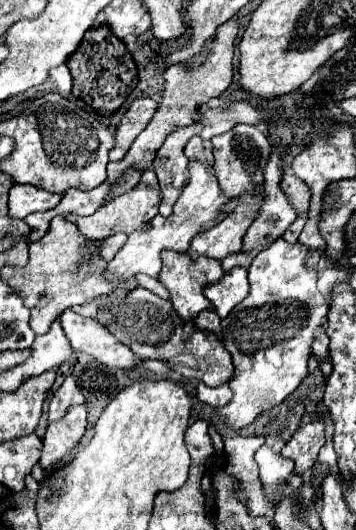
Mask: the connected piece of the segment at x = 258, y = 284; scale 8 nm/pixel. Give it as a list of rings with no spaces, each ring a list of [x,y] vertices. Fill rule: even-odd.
[[[276,239],[270,247],[260,251],[248,269],[250,295],[222,319],[222,341],[234,359],[236,375],[228,383],[232,399],[216,413],[230,431],[248,427],[260,413],[280,405],[308,375],[314,331],[318,325],[326,325],[330,301],[318,293],[316,277],[322,269],[332,267],[332,261],[322,251],[318,267],[308,269],[304,265],[308,253],[310,247],[284,239]]]

